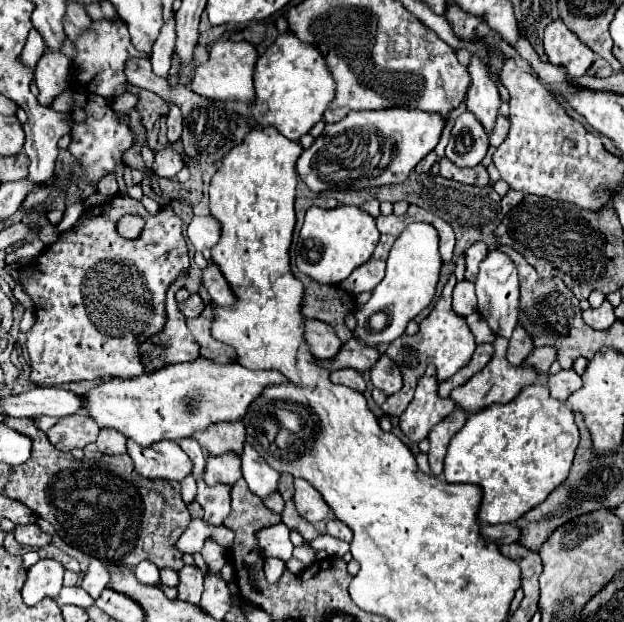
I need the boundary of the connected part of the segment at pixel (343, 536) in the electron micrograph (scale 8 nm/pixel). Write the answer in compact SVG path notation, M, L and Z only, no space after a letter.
M339 520L327 522L327 534L333 536L333 538L339 538L339 540L345 540L345 542L351 542L351 538L353 538L351 530L343 522L339 522Z

